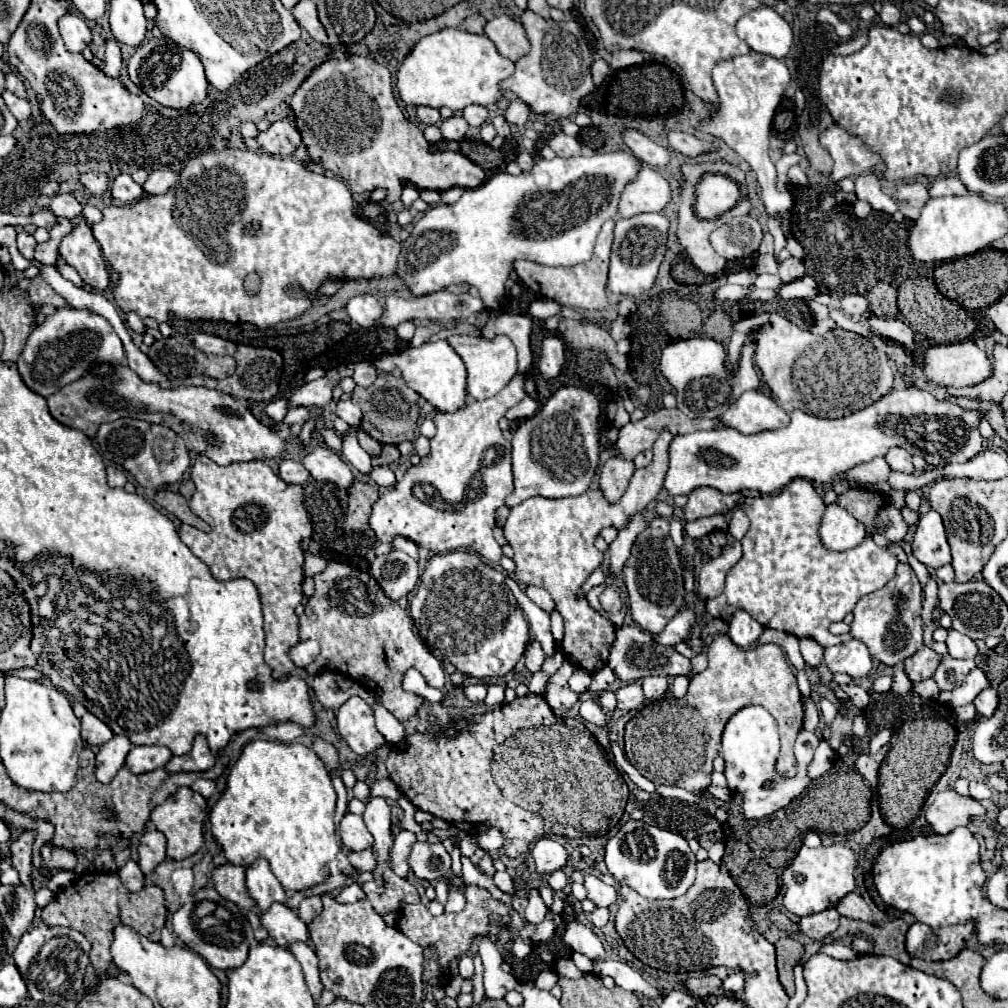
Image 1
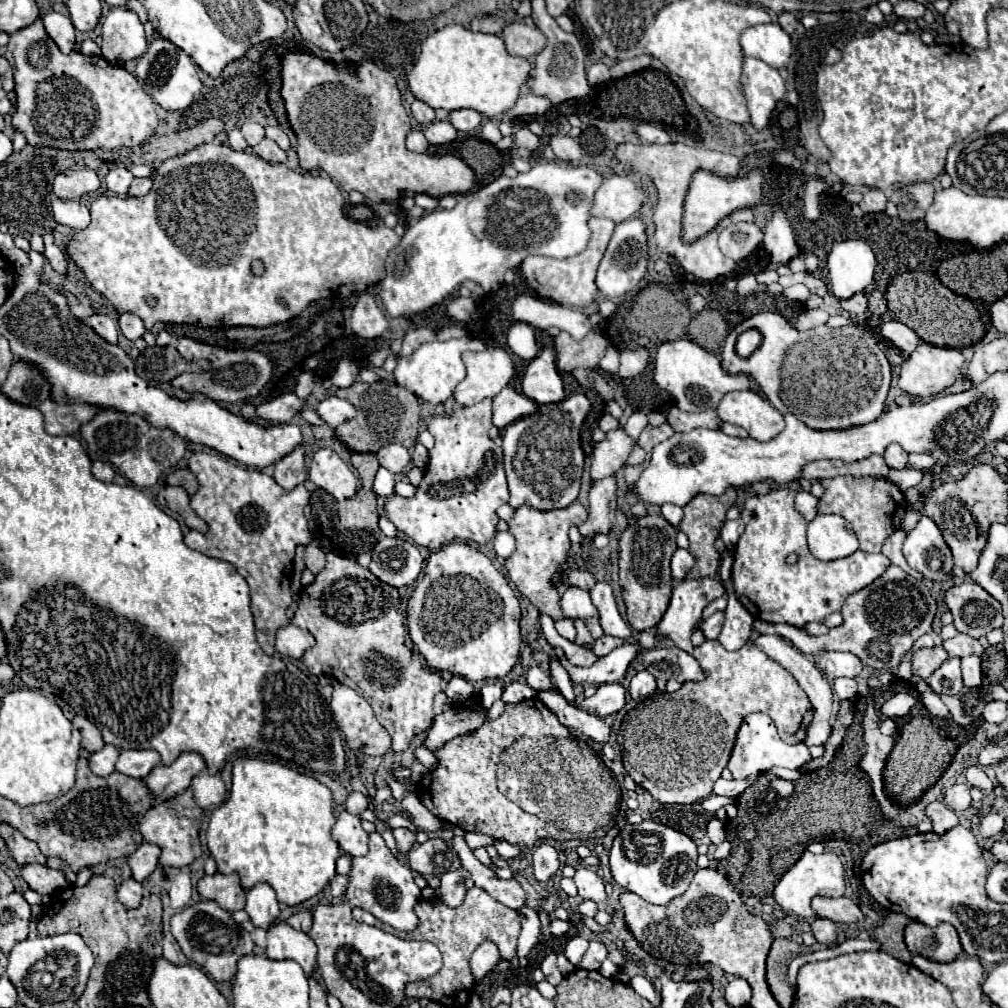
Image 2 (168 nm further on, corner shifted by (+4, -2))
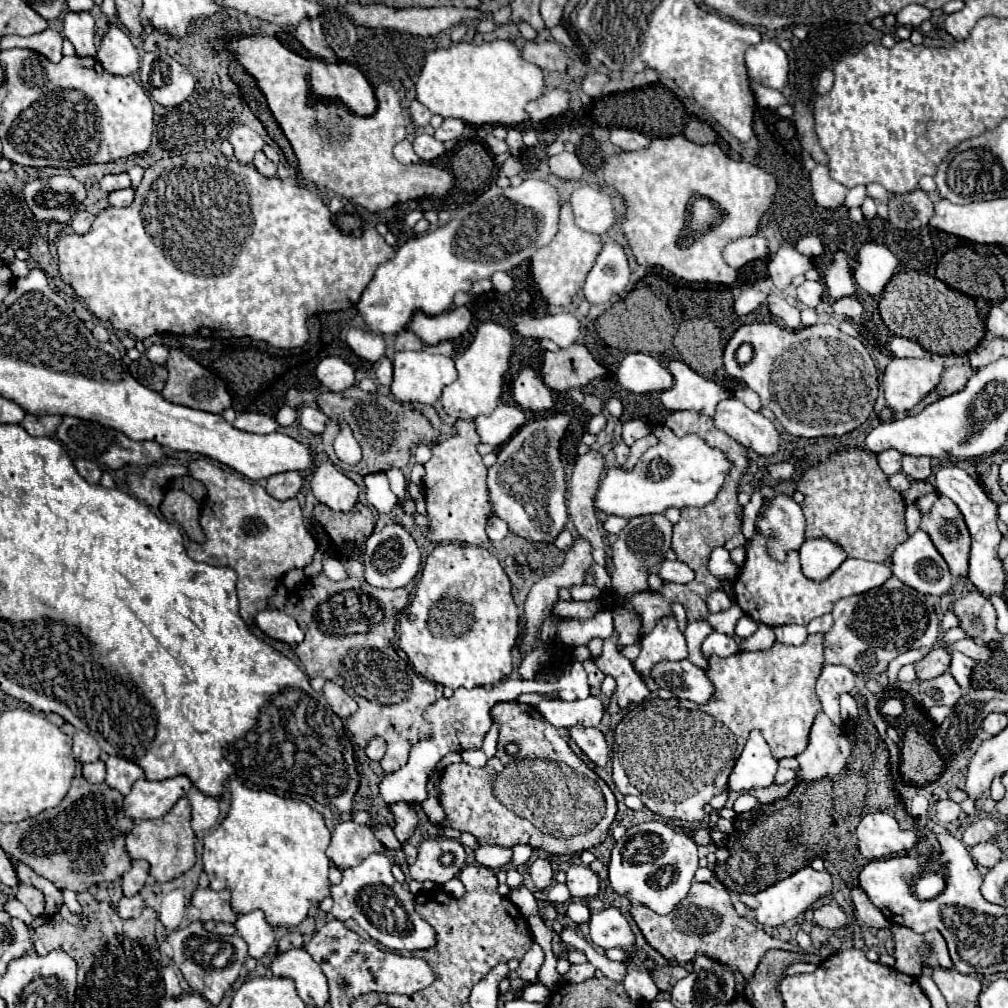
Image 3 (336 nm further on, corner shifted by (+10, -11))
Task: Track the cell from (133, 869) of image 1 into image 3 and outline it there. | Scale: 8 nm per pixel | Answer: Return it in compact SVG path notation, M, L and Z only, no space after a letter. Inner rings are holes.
M139 894L127 898L123 896L117 904L117 914L123 918L123 920L131 920L131 918L139 918L141 916L141 910L143 910L143 898Z

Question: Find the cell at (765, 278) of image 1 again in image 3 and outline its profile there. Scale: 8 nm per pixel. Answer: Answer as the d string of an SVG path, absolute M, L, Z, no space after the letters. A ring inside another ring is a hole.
M806 280L797 286L797 300L809 308L815 308L821 300L823 300L823 292L825 292L825 286L819 281Z

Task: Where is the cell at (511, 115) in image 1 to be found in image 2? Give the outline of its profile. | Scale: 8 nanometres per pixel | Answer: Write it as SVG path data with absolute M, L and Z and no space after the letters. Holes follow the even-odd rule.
M521 95L515 107L509 111L511 117L529 117L529 115L543 115L551 109L551 101L541 95Z

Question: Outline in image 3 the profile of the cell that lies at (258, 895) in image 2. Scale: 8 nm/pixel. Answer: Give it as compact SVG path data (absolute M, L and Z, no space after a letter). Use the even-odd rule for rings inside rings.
M251 910L247 914L239 914L235 928L247 942L249 956L253 956L253 958L265 956L275 942L275 930L265 920L265 914L261 910Z

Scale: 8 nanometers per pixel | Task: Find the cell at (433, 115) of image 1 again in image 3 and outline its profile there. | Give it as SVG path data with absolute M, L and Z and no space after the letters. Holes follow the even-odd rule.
M413 100L411 102L411 118L413 118L413 124L415 126L427 126L429 124L429 120L431 120L431 112L421 104L421 102L417 102L417 100Z

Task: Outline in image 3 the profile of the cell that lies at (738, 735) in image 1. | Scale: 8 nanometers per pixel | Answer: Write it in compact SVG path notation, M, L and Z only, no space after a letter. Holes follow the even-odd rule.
M753 730L745 742L741 756L737 758L729 776L731 790L751 790L769 786L775 780L779 762L771 756L771 748L759 730Z

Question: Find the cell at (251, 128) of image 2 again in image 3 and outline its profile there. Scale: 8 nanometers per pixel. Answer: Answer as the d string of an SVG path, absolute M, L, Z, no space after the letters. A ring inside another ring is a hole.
M237 126L237 128L231 132L229 142L231 142L233 148L235 148L235 158L237 158L239 162L243 162L243 164L249 164L249 162L253 160L255 152L263 150L263 146L265 146L263 138L261 138L255 130L251 130L251 128L247 128L247 126Z

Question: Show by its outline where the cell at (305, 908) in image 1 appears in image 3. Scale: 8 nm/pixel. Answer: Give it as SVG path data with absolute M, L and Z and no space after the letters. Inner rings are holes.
M287 932L281 940L279 940L279 946L277 950L279 952L285 952L289 948L301 948L303 946L303 936L299 932Z

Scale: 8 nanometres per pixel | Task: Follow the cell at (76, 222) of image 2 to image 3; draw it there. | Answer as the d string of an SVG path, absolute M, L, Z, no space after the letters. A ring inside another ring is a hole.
M85 210L75 212L75 216L71 218L71 228L73 228L73 232L77 232L77 234L85 234L85 232L91 228L93 218L95 218L95 216L93 216L91 212L85 212Z

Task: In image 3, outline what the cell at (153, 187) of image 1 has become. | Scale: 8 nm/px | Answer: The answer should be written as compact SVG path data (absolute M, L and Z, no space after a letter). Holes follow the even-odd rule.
M125 188L125 190L117 190L109 194L109 206L129 206L135 198L135 190L133 188Z

